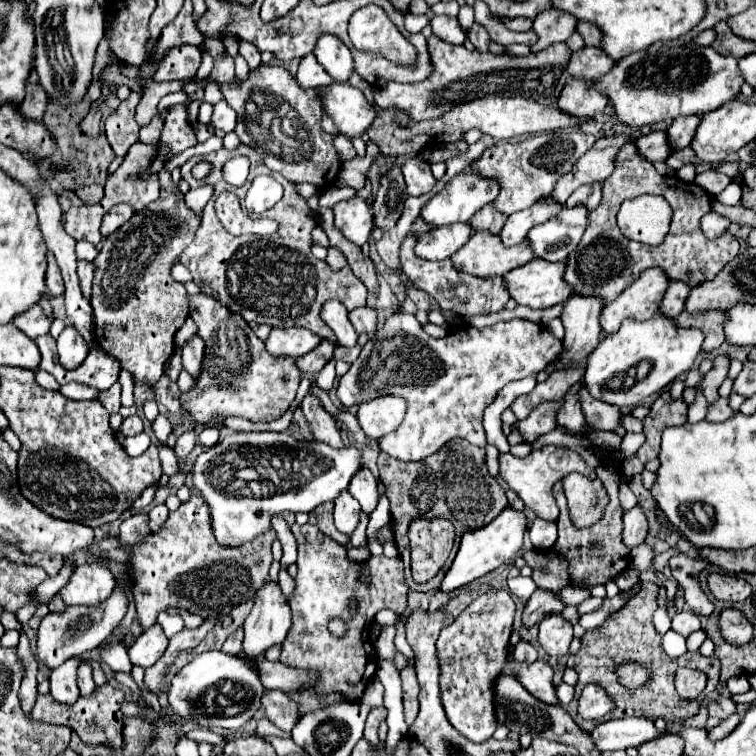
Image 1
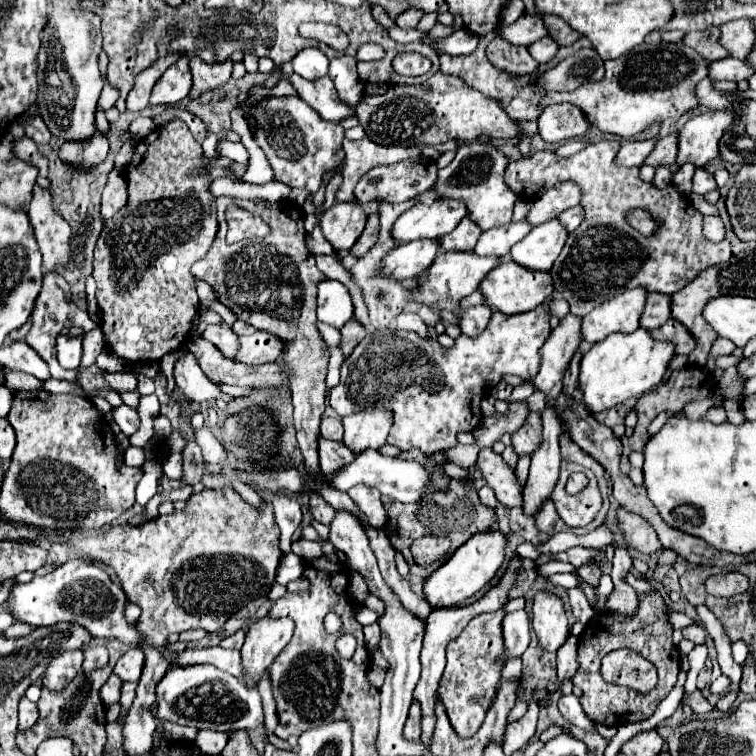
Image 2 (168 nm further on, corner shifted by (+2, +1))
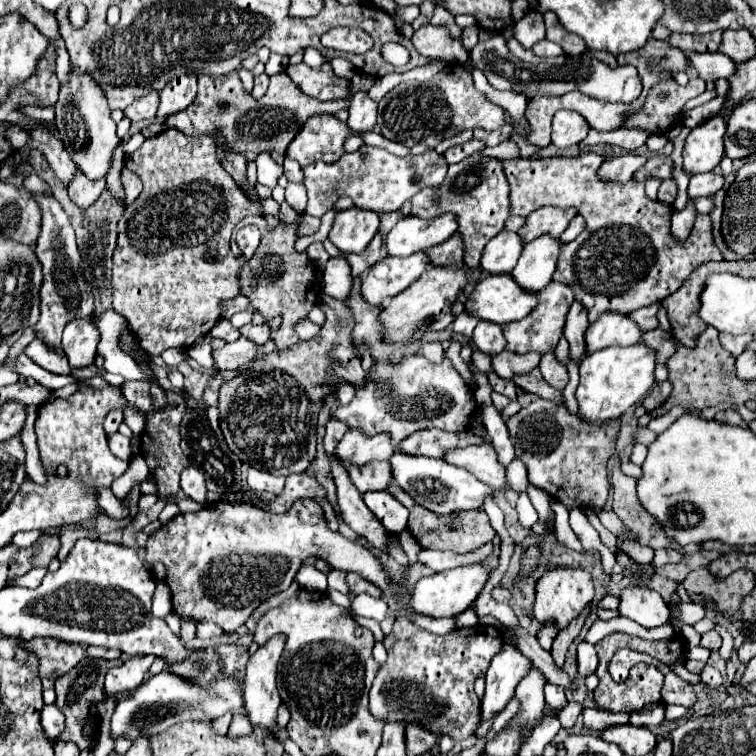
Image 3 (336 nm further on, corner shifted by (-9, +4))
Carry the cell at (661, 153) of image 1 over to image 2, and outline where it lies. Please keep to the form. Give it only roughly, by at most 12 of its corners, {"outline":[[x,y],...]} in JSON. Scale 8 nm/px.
{"outline":[[655,140],[623,142],[615,160],[637,166],[651,154]]}

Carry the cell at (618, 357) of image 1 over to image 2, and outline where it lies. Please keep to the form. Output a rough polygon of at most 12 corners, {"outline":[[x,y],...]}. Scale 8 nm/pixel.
{"outline":[[639,328],[593,344],[579,390],[591,414],[657,386],[673,346]]}

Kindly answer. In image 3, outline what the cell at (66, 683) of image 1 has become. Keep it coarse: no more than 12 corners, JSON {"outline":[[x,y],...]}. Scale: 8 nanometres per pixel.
{"outline":[[36,637],[40,677],[58,679],[84,659],[76,643]]}

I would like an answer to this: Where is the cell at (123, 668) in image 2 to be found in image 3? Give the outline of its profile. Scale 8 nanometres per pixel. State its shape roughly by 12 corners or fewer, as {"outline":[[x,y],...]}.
{"outline":[[132,657],[110,669],[106,695],[136,689],[156,657]]}

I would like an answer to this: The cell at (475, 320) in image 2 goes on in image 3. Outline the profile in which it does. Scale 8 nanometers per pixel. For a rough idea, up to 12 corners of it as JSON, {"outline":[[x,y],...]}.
{"outline":[[478,321],[472,341],[482,353],[506,347],[500,325]]}

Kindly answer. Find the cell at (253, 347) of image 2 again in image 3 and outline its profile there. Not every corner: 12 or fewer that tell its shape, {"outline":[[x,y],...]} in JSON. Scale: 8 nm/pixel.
{"outline":[[240,337],[214,351],[216,367],[246,369],[260,347]]}

